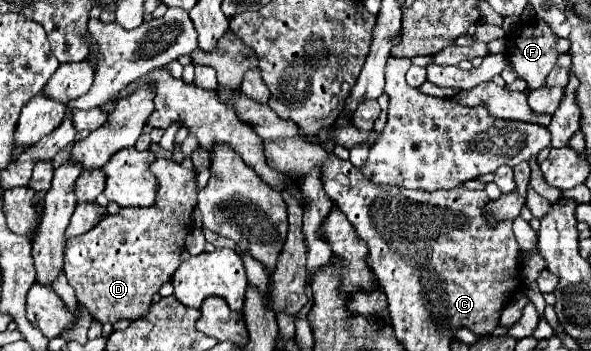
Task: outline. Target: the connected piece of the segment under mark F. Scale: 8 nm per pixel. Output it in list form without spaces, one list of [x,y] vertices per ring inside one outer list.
[[[544,21],[522,25],[520,29],[513,31],[512,35],[508,37],[508,41],[509,47],[512,43],[512,49],[508,49],[508,53],[510,53],[510,55],[508,55],[508,61],[510,61],[510,65],[516,69],[518,77],[528,83],[528,89],[530,89],[530,91],[546,85],[546,77],[548,77],[548,73],[552,71],[552,67],[556,65],[558,55],[560,55],[560,53],[566,53],[566,47],[570,47],[570,41],[554,35],[552,29],[550,29]]]

